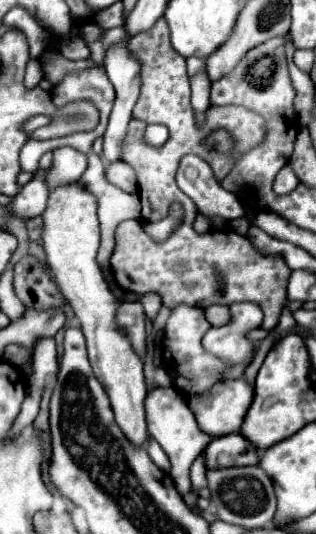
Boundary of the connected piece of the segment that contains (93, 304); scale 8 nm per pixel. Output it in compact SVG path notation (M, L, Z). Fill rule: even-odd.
M78 183L68 187L58 187L50 191L48 205L42 213L42 245L46 253L46 263L74 309L76 317L82 323L82 331L88 345L88 359L94 369L96 379L102 383L116 423L122 433L130 439L132 445L142 447L148 443L150 435L146 431L146 417L144 417L144 397L146 397L146 381L144 381L144 361L134 353L128 337L116 327L114 313L118 301L110 293L100 267L96 265L96 251L100 243L98 231L98 217L96 217L96 199L84 191Z

